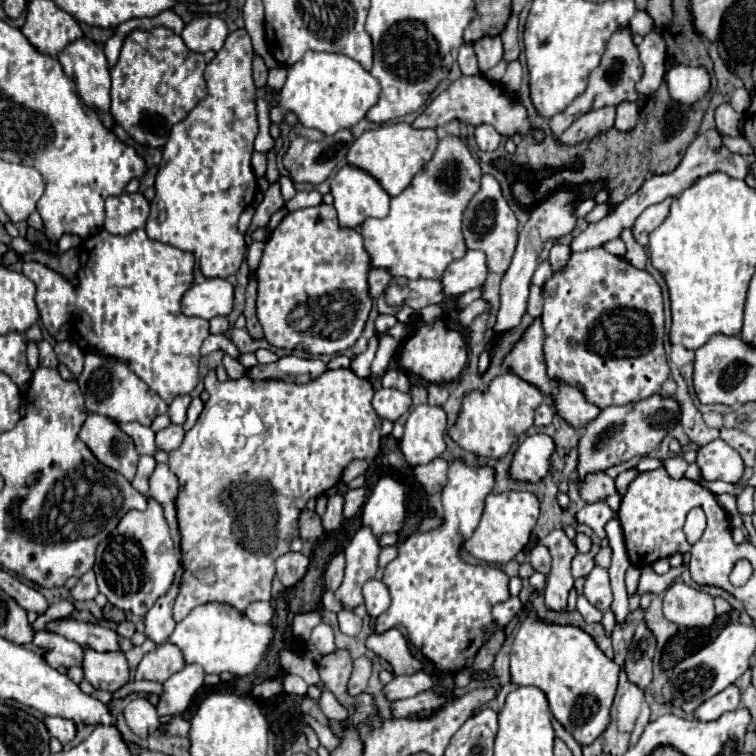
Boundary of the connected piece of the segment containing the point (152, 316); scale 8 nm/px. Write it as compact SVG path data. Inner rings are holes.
M143 228L127 234L115 236L105 230L83 240L81 244L81 266L77 272L77 284L71 284L61 274L39 262L23 262L23 274L37 286L37 308L41 320L55 342L73 340L81 350L93 350L107 358L117 358L129 366L143 382L149 384L167 404L175 396L191 394L199 382L199 348L209 336L209 322L203 318L187 318L181 314L179 302L187 288L193 284L193 264L195 256L179 248L167 246L163 242L151 240Z

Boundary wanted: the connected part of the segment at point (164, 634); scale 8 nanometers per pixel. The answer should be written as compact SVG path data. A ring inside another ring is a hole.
M179 572L175 576L173 588L165 596L161 596L145 616L145 634L157 646L165 644L167 638L171 636L171 632L175 630L175 620L173 620L173 614L171 614L171 608L173 608L173 602L175 602L177 582L179 582Z

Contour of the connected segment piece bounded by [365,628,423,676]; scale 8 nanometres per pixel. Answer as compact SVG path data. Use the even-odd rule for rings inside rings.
M391 628L391 630L383 632L383 634L373 632L367 638L365 646L369 650L373 650L375 654L379 654L381 658L385 658L393 666L393 672L397 676L415 674L415 672L419 672L423 668L423 664L411 654L405 636L397 628Z

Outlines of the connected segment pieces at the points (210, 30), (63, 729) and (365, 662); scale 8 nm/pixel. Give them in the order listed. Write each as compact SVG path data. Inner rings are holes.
M199 16L183 28L181 38L189 50L203 54L207 50L221 50L227 34L227 24L219 16Z
M59 716L45 718L45 724L47 724L47 730L51 732L51 736L57 738L61 744L69 744L77 734L77 724L67 718L59 718Z
M357 658L353 662L353 672L351 672L351 678L347 684L347 694L355 698L361 692L365 692L369 674L371 674L371 660L369 658Z

